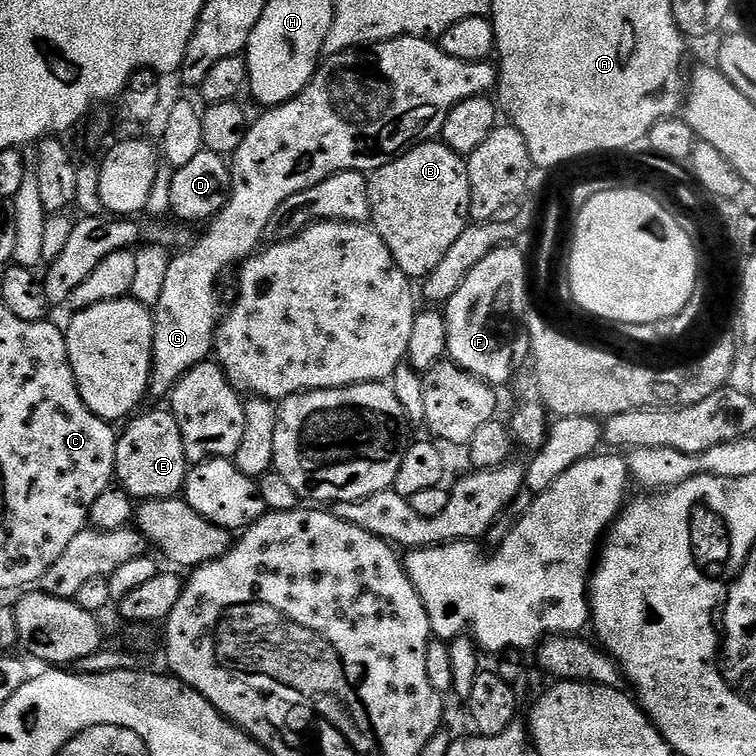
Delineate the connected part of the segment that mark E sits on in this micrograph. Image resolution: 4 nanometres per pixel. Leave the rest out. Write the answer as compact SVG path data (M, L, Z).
M171 410L164 412L144 412L133 415L123 425L116 442L116 471L114 480L123 488L133 501L175 500L183 493L184 483L190 471L186 446L182 442L182 430L178 430L178 422Z

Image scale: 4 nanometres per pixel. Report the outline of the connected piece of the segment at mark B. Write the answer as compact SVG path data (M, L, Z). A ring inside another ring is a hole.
M425 142L417 144L401 152L395 160L382 166L377 172L371 173L368 182L368 197L372 214L371 227L386 242L394 262L408 279L413 282L423 281L446 258L446 250L458 242L458 234L462 234L470 227L472 215L472 195L470 194L470 174L465 157L459 156L442 142Z

